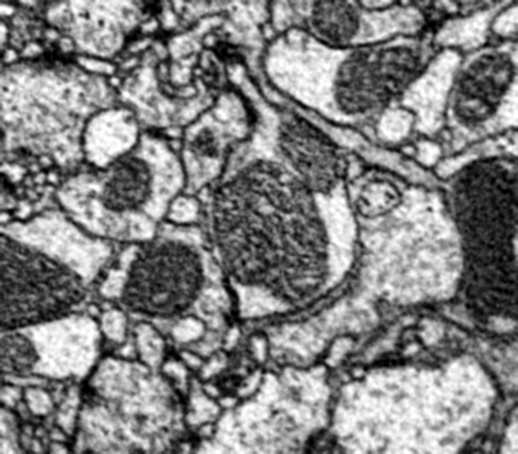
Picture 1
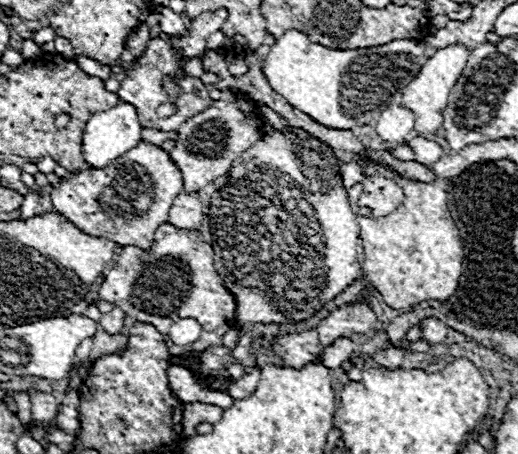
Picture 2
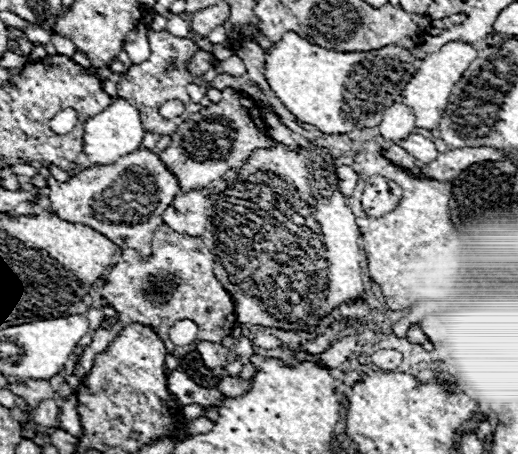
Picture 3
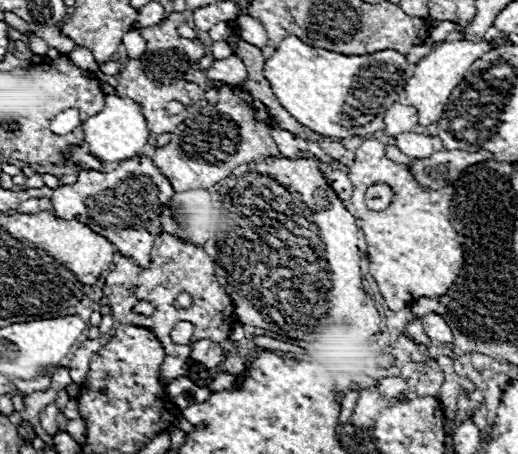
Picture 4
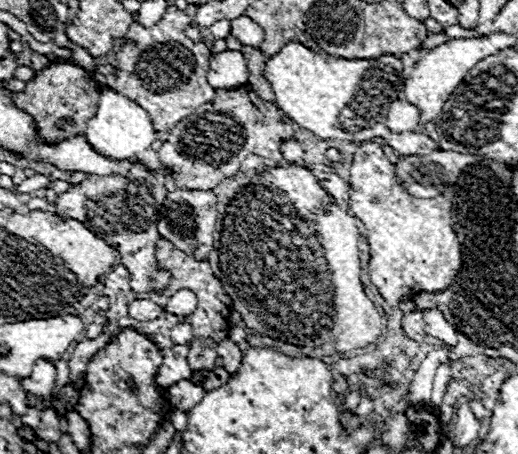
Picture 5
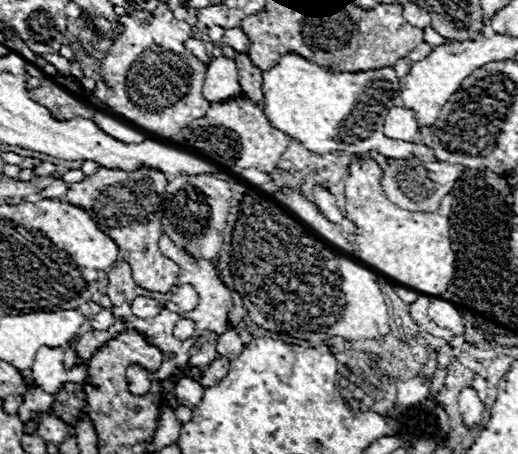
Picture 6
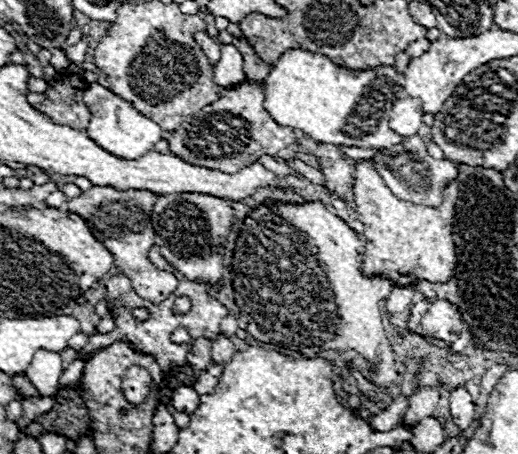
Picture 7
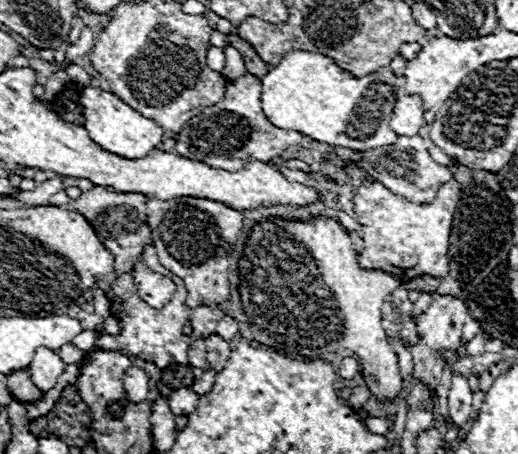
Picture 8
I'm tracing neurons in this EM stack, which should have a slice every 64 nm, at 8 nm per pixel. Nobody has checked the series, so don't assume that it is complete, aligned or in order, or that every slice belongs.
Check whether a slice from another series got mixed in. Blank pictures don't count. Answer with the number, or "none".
none

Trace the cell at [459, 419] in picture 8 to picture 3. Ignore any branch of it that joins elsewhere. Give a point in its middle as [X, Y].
[470, 448]

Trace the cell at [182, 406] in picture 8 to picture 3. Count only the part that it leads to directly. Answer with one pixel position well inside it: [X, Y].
[184, 390]

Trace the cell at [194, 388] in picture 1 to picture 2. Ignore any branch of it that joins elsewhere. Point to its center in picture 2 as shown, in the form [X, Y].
[195, 413]

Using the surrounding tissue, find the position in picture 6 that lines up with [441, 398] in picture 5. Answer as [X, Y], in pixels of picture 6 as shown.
[446, 388]

